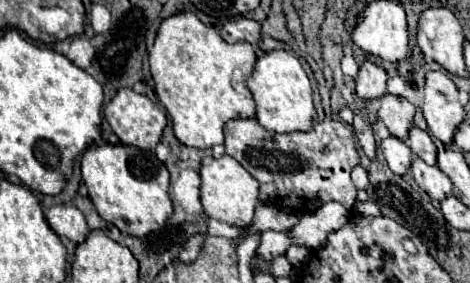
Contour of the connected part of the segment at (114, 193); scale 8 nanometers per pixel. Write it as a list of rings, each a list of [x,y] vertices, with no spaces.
[[[128,145],[88,147],[82,155],[82,179],[98,215],[116,225],[122,235],[144,237],[164,227],[172,217],[172,201],[168,195],[168,169],[152,151],[140,151]]]

